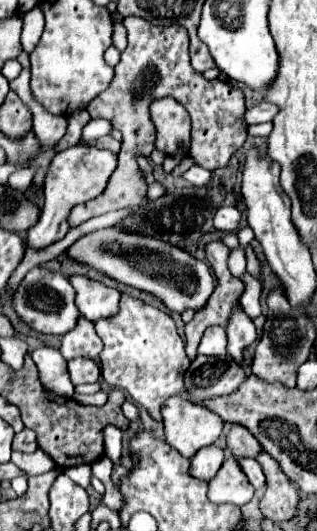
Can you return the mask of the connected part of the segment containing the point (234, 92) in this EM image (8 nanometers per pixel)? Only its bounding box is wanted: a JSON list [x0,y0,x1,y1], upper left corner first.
[70,16,246,226]

